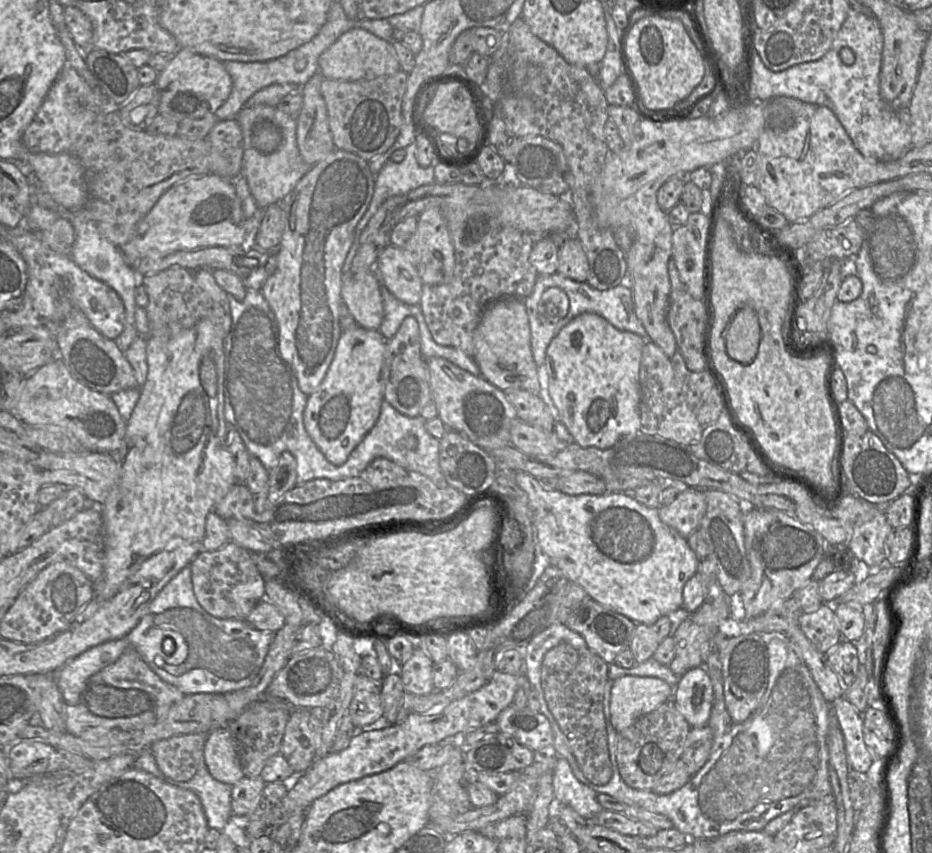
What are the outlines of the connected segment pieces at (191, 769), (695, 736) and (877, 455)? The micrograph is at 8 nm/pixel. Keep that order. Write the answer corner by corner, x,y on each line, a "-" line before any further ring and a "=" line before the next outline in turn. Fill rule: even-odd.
183,734
152,743
147,749
153,756
161,778
193,791
202,804
210,829
221,830
231,820
231,794
233,786
215,780
204,762
204,745
207,735
=
708,724
692,727
680,756
682,761
696,774
706,763
711,753
712,731
=
869,429
863,435
846,435
842,463
847,478
847,492
865,502
873,505
889,504
902,494
911,492
910,474

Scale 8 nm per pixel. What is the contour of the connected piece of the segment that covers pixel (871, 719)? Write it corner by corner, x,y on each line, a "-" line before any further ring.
885,704
868,706
863,711
863,738
876,758
893,756
903,741
902,726
896,709

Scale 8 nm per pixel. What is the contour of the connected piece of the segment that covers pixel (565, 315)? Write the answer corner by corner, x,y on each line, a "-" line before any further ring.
560,274
538,275
535,286
525,300
531,330
531,351
535,363
543,365
546,350
559,331
578,315
596,313
622,331
633,332
641,336
645,343
651,342
642,322
634,309
632,289
617,285
607,290
599,290
587,282
577,282

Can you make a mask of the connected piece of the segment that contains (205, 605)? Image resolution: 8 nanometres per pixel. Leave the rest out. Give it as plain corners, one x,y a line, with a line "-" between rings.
229,541
214,551
202,551
189,564
193,591
198,603
210,615
220,619
245,619
251,610
264,599
265,580
255,565
251,553

